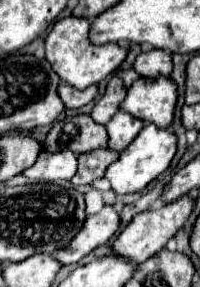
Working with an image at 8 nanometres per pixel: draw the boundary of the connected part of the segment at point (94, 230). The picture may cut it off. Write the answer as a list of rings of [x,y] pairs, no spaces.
[[[103,206],[101,212],[87,216],[83,228],[71,240],[71,244],[61,252],[57,252],[57,260],[61,260],[63,264],[75,264],[97,246],[107,244],[109,238],[117,232],[119,220],[121,216],[117,214],[115,206]]]

